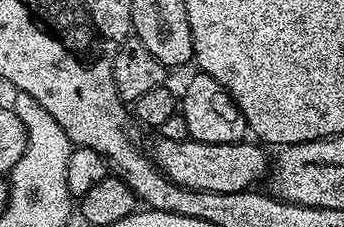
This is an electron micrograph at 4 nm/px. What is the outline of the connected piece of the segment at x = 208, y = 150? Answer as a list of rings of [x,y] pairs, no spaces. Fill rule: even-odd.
[[[171,138],[154,139],[151,159],[168,180],[196,192],[243,192],[254,187],[257,179],[266,175],[270,167],[270,157],[265,157],[266,149],[260,143],[208,144],[187,139],[171,142]]]

